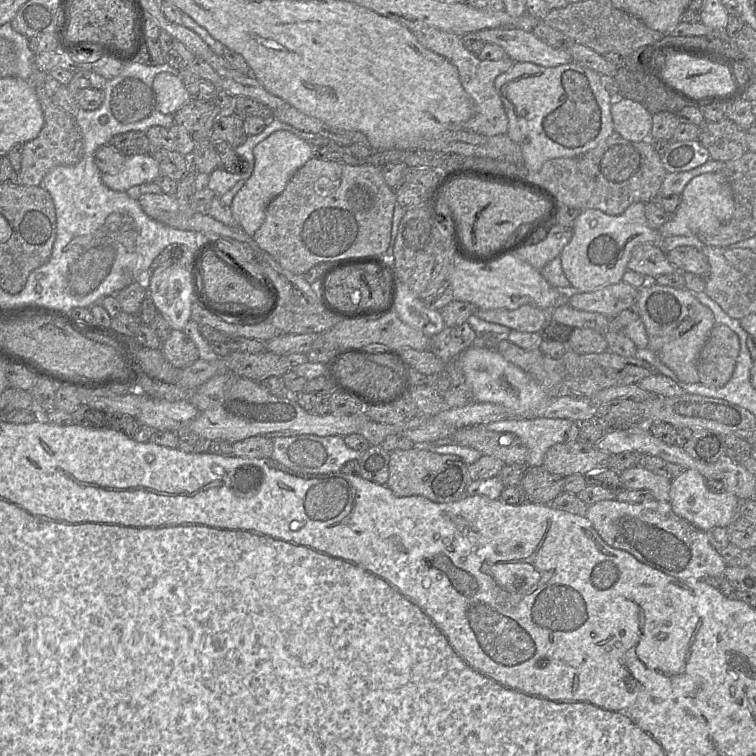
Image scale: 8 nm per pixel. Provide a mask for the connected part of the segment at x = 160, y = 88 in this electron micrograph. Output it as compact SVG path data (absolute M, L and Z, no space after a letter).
M161 72L155 76L152 89L155 109L162 114L174 115L179 108L191 100L182 77L168 72Z

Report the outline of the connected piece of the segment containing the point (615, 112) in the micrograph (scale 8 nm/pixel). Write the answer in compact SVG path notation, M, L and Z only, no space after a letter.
M622 98L611 104L614 131L632 142L649 140L652 115L638 102Z

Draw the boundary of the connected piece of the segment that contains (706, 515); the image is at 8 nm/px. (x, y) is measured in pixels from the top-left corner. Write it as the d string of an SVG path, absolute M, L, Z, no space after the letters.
M684 469L678 477L671 480L669 503L672 510L702 531L708 531L714 527L727 527L738 517L741 500L729 491L710 491L705 480L698 471L693 469Z

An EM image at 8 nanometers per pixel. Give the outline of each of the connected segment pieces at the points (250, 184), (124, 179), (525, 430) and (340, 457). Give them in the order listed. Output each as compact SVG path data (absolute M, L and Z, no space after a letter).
M278 130L255 146L254 170L245 185L234 196L230 205L238 226L250 237L261 227L265 220L269 203L286 188L291 177L313 155L310 144L290 131Z
M137 154L126 156L117 173L102 173L101 178L108 188L126 192L133 186L157 181L161 174L159 164L152 154Z
M535 418L503 420L486 425L490 431L513 433L528 448L528 467L542 466L546 452L555 444L564 443L565 433L573 425L568 419Z
M301 434L275 437L273 439L271 458L295 472L294 475L306 477L313 474L341 472L343 465L347 461L359 460L363 453L348 447L344 441L344 437L339 435L317 436L313 434Z

